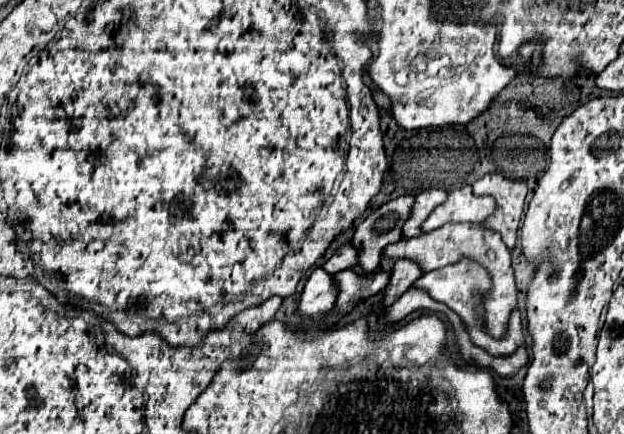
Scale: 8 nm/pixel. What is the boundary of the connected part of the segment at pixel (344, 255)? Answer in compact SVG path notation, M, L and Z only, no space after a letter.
M346 243L346 245L342 245L342 247L322 265L322 269L324 269L328 275L336 275L338 271L344 271L344 269L354 267L356 261L358 261L358 251L354 249L352 243Z

